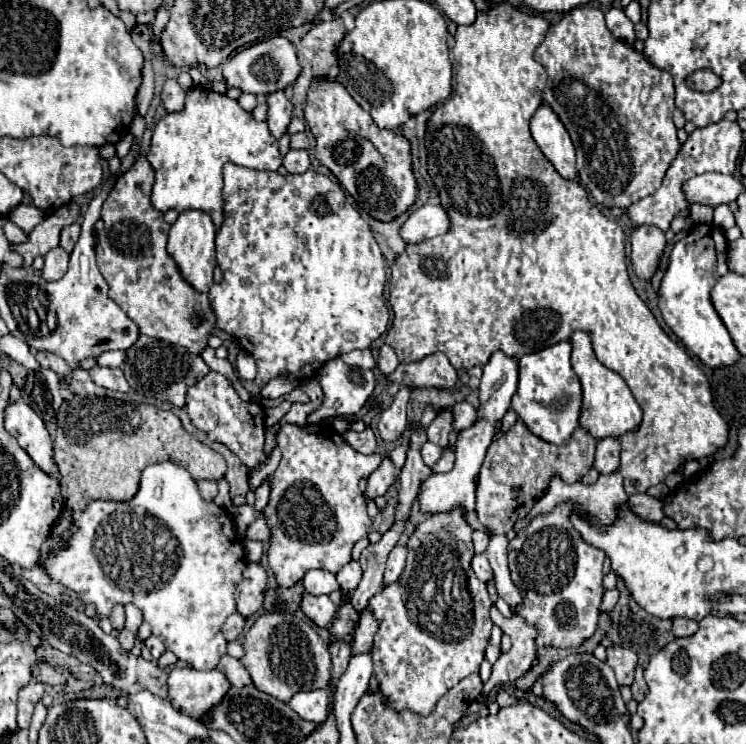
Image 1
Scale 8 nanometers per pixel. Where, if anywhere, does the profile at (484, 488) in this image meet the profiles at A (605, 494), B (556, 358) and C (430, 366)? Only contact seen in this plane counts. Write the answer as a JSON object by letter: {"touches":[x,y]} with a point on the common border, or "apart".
{"A":{"touches":[544,495]},"B":{"touches":[544,439]},"C":"apart"}

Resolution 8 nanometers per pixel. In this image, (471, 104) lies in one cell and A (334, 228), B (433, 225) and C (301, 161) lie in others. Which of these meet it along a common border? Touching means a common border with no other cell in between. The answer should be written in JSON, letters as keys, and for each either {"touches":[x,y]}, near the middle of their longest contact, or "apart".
{"A":{"touches":[386,301]},"B":{"touches":[440,234]},"C":"apart"}

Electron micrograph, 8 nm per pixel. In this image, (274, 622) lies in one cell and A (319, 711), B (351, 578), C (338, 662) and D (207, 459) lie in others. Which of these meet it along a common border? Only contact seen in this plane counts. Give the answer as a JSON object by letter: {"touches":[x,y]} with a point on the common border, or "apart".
{"A":{"touches":[307,690]},"B":"apart","C":{"touches":[331,665]},"D":"apart"}

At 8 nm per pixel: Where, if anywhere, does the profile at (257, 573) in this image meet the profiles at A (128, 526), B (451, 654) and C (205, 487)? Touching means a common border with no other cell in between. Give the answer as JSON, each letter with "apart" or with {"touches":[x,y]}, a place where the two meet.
{"A":{"touches":[237,585]},"B":"apart","C":"apart"}

